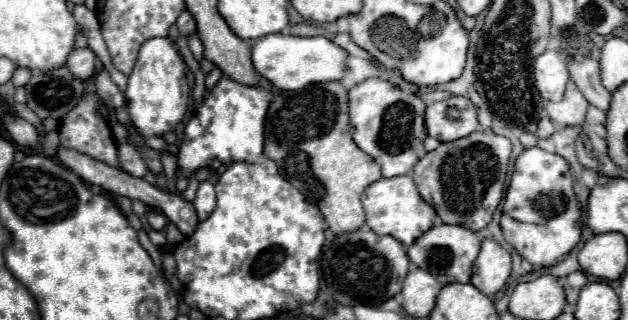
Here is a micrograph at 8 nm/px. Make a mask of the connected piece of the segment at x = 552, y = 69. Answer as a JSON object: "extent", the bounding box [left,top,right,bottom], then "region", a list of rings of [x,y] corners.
{"extent":[534,50,570,100],"region":[[[546,50],[534,62],[534,84],[544,100],[562,100],[564,88],[570,80],[570,72],[560,52]]]}

